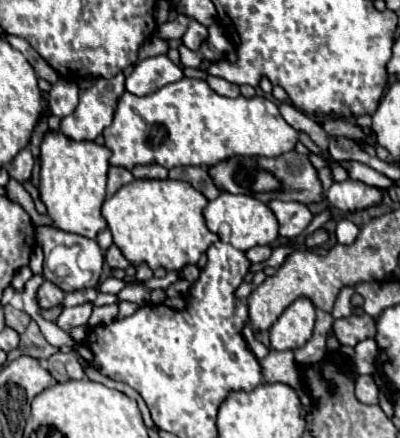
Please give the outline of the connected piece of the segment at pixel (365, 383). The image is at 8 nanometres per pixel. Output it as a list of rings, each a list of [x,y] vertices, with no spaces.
[[[359,375],[355,381],[355,397],[361,403],[377,403],[377,385],[371,375]]]

